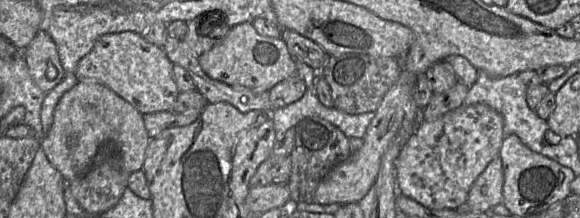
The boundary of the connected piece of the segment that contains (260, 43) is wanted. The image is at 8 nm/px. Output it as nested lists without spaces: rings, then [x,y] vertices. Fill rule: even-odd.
[[[244,22],[232,27],[229,33],[206,54],[199,57],[203,70],[213,79],[231,86],[242,86],[253,92],[269,91],[278,83],[297,73],[297,66],[285,41],[280,38],[260,35],[251,22]]]

